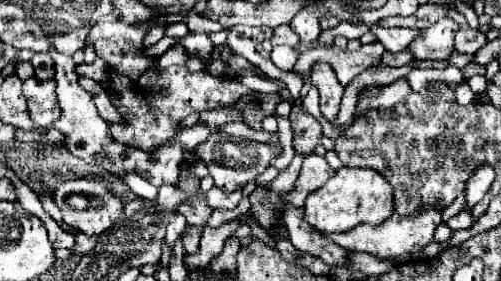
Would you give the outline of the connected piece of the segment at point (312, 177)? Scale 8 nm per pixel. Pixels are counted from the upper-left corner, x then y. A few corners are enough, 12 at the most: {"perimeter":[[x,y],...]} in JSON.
{"perimeter":[[307,155],[283,203],[303,207],[307,193],[323,187],[335,171],[323,157]]}

